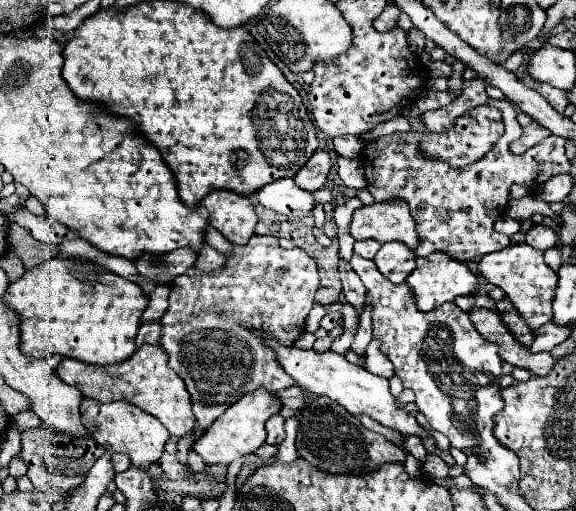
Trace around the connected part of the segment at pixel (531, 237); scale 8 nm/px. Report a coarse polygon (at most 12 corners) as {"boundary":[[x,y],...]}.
{"boundary":[[542,224],[526,232],[526,244],[546,252],[558,246],[558,234]]}

